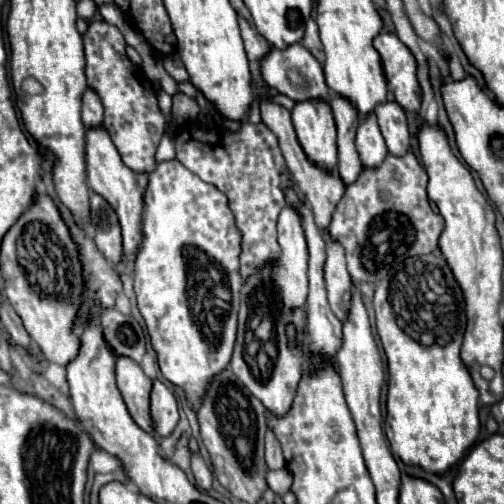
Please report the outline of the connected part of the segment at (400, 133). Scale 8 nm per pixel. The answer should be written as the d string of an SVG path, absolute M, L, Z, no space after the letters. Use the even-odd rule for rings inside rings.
M385 102L375 108L377 124L385 138L387 150L393 156L403 156L409 150L409 130L403 108L397 102Z

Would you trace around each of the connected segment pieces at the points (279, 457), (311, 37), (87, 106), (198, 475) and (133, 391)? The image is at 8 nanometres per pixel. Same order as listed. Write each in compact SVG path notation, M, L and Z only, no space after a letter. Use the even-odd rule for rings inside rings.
M267 428L265 434L265 462L269 470L279 470L279 468L285 466L281 444L279 444L277 436L269 428Z
M311 18L307 22L307 30L305 30L305 36L303 36L303 42L301 42L321 64L325 62L325 54L323 54L323 44L319 40L319 30L317 30L317 24L315 20Z
M87 90L83 94L83 124L87 130L103 126L103 108L101 100L93 90Z
M193 454L193 456L191 456L191 470L193 470L193 476L195 476L197 488L201 488L201 490L211 490L213 474L211 474L211 470L205 466L205 462L201 460L199 454Z
M119 356L117 358L117 386L137 426L141 426L145 432L153 432L153 422L149 414L151 378L145 376L145 372L135 360L129 360L127 356Z

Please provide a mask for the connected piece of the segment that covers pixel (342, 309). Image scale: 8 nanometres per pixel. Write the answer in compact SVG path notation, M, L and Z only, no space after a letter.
M323 232L323 238L327 242L327 262L325 262L325 286L327 286L327 298L331 304L333 314L345 322L345 316L349 312L349 300L351 300L351 276L345 266L345 252L341 244L333 242L329 232Z

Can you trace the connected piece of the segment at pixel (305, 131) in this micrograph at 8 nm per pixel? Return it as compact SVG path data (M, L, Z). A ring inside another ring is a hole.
M323 100L297 102L293 112L293 126L297 140L315 166L321 170L335 170L337 166L337 130L331 106Z

